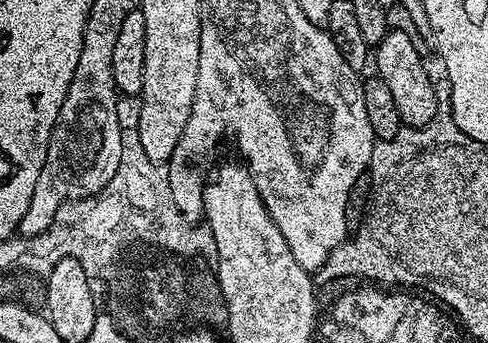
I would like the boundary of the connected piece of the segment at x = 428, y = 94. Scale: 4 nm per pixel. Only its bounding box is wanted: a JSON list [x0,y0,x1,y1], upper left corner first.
[375,27,439,129]

